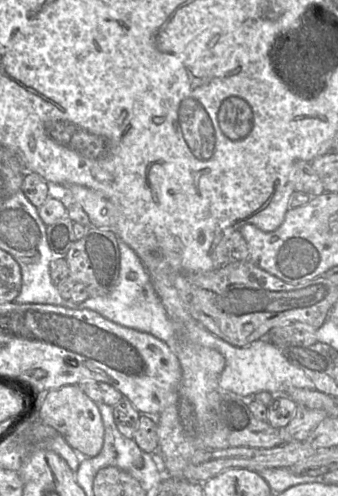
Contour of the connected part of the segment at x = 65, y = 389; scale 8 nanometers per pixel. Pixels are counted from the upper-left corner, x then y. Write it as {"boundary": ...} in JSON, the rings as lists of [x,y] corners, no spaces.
{"boundary":[[[65,385],[39,393],[38,418],[54,428],[81,457],[97,456],[104,444],[104,424],[97,404],[78,385]]]}

